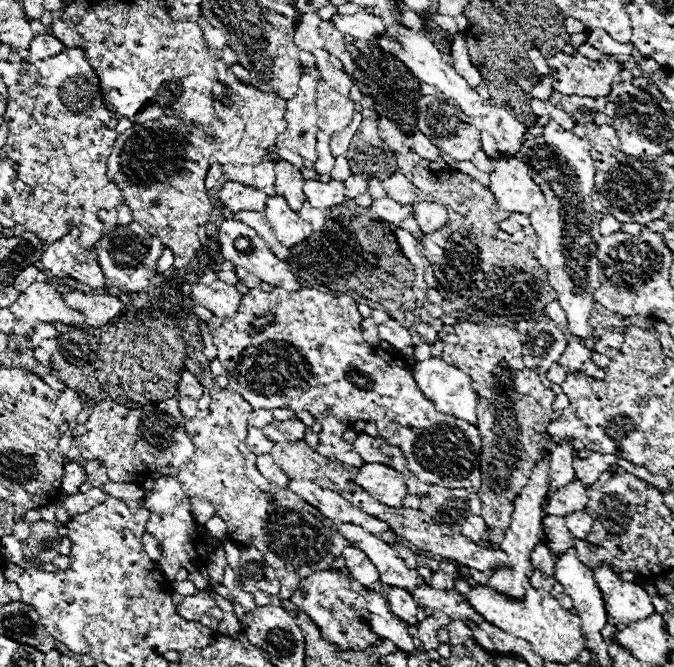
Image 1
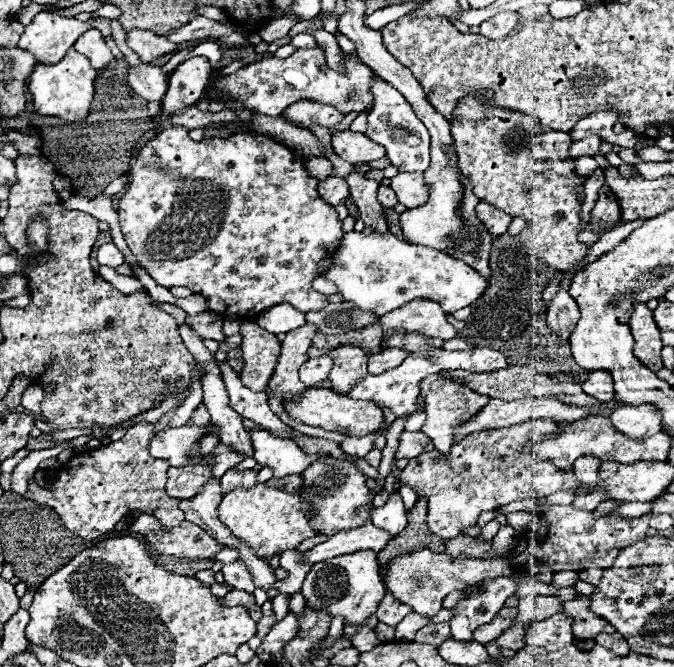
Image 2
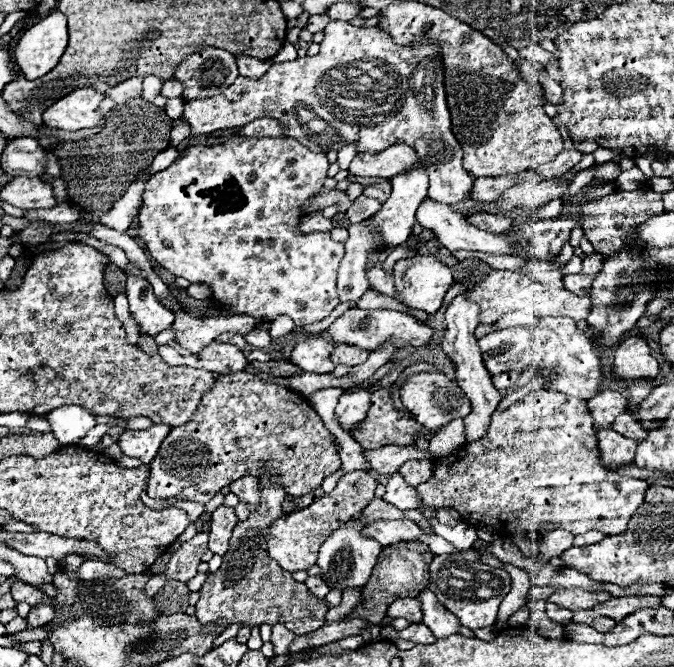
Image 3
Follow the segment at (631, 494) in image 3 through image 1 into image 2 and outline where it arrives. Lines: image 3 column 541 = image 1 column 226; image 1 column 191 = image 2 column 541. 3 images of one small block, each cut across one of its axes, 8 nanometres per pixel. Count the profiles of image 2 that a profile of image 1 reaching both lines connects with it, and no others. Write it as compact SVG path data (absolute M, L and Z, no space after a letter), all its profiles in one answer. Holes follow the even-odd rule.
M534 418L524 424L510 428L492 428L486 432L472 432L464 440L452 446L450 460L440 458L438 450L424 452L418 458L412 458L408 466L400 472L400 484L414 486L418 496L428 500L428 526L434 534L444 540L460 536L464 528L474 526L482 512L498 510L504 504L548 496L558 490L576 492L578 484L574 480L572 468L560 470L540 456L524 454L520 448L526 442L552 438L558 434L558 426L552 420Z

